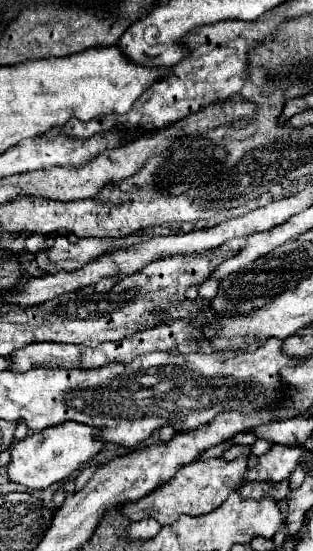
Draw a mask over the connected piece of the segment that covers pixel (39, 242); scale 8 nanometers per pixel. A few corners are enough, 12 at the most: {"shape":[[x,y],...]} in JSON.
{"shape":[[32,234],[26,238],[26,250],[36,252],[46,246],[46,236]]}

